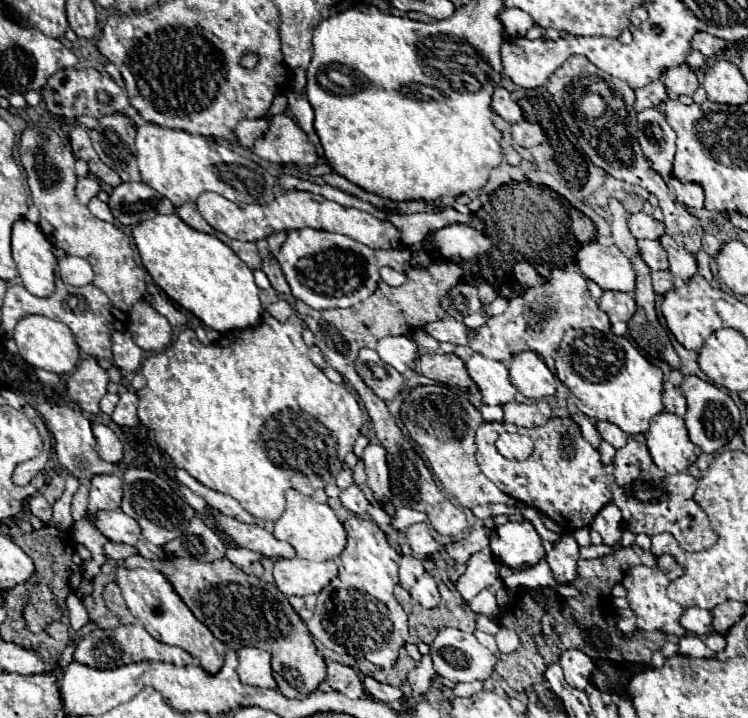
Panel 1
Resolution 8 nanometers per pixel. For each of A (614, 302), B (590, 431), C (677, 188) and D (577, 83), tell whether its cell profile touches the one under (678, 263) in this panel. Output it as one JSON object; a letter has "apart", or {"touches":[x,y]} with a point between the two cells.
{"A":"apart","B":"apart","C":"apart","D":{"touches":[679,243]}}

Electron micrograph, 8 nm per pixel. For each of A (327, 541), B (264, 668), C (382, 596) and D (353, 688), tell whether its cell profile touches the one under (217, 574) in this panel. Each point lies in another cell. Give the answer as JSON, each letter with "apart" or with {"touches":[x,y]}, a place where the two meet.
{"A":"apart","B":{"touches":[270,660]},"C":{"touches":[308,629]},"D":{"touches":[326,670]}}

